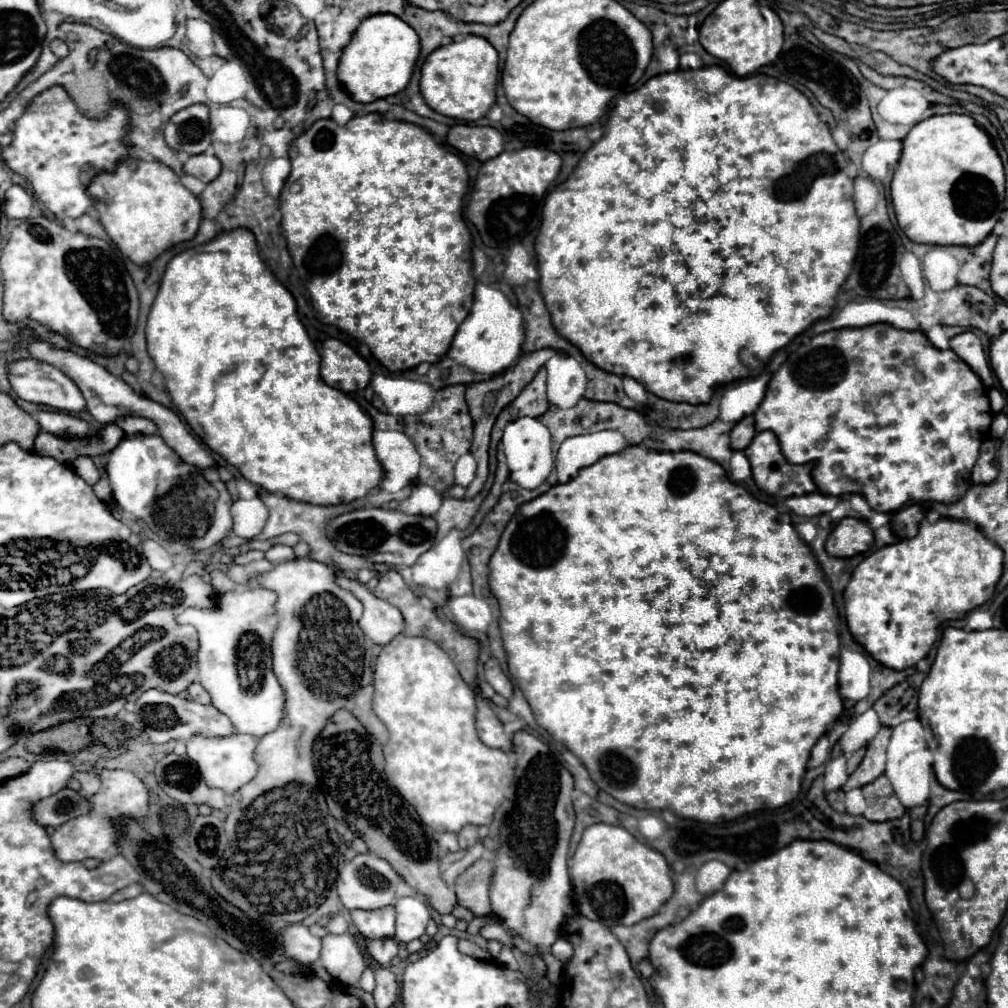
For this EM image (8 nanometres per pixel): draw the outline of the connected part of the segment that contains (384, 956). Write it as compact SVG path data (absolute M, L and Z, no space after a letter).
M394 938L388 940L370 940L368 942L368 952L378 964L390 964L392 958L398 954L398 942Z

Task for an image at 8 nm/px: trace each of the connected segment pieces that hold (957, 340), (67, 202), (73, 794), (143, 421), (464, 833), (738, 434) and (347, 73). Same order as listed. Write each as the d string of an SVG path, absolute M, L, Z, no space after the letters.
M964 332L964 334L954 336L950 340L950 348L980 376L980 380L984 382L986 388L994 386L994 374L988 366L982 342L974 332Z
M48 88L48 92L36 96L24 116L16 122L16 132L12 132L14 142L4 148L2 158L10 170L30 180L34 194L58 218L78 218L92 206L92 200L86 196L86 186L104 170L104 164L96 168L98 160L124 160L124 156L130 156L124 142L126 124L128 112L120 106L110 108L106 118L92 120L78 112L64 88Z
M64 788L32 806L32 816L42 826L62 826L64 822L88 812L90 802L76 790Z
M122 416L114 424L118 424L128 436L132 434L156 434L156 424L148 418L138 418L138 416Z
M466 826L458 832L458 842L460 848L470 848L478 842L478 826Z
M746 416L744 420L740 420L740 424L736 424L730 432L730 446L734 450L744 450L752 438L756 434L756 428L754 428L754 418L752 416Z
M370 16L356 28L352 42L344 48L338 66L338 80L356 102L374 102L402 92L410 78L420 54L418 34L398 16Z

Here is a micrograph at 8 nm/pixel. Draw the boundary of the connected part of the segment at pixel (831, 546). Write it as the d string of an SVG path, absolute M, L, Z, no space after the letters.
M844 518L828 536L826 552L834 558L852 558L864 554L874 544L874 532L864 520Z

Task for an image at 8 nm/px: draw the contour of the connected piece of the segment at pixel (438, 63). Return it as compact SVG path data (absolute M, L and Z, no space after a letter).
M466 36L464 40L454 40L452 44L434 50L426 58L422 66L420 92L426 104L438 114L464 122L476 122L484 118L496 102L496 82L498 52L482 36Z

